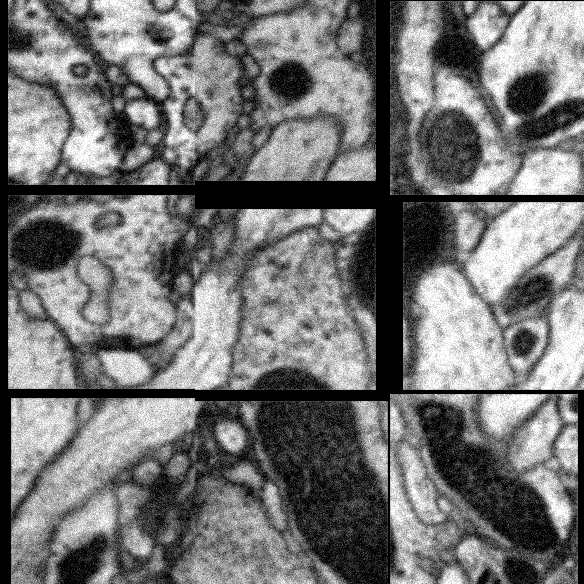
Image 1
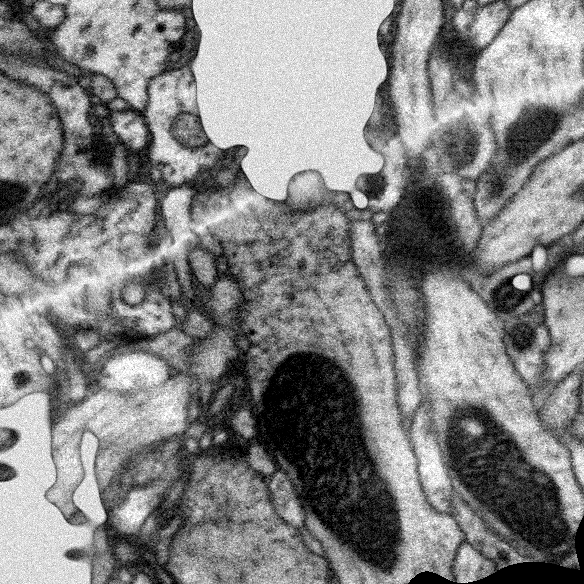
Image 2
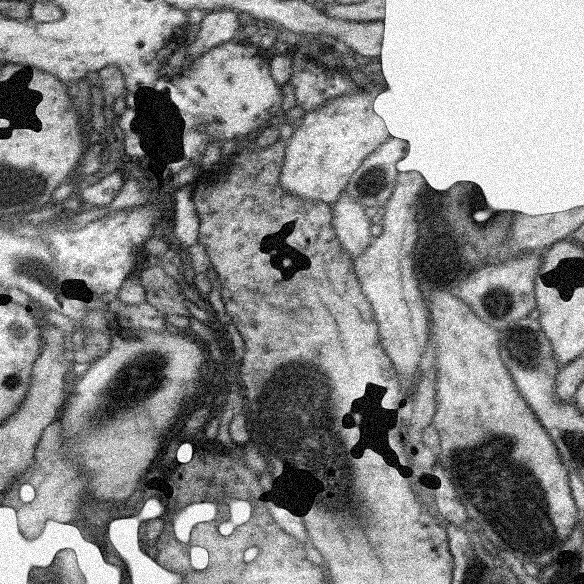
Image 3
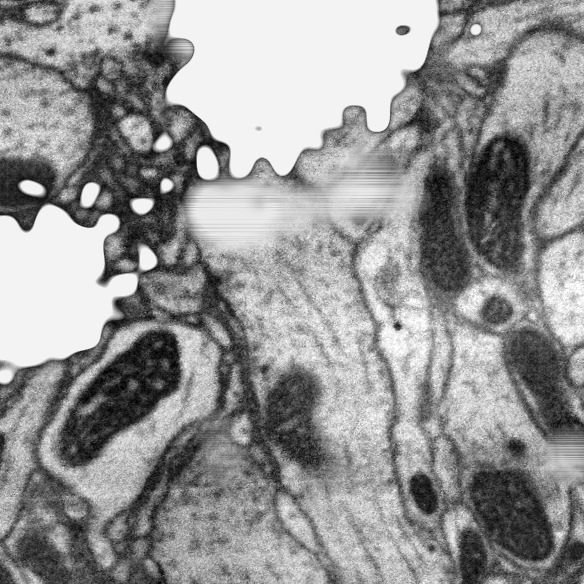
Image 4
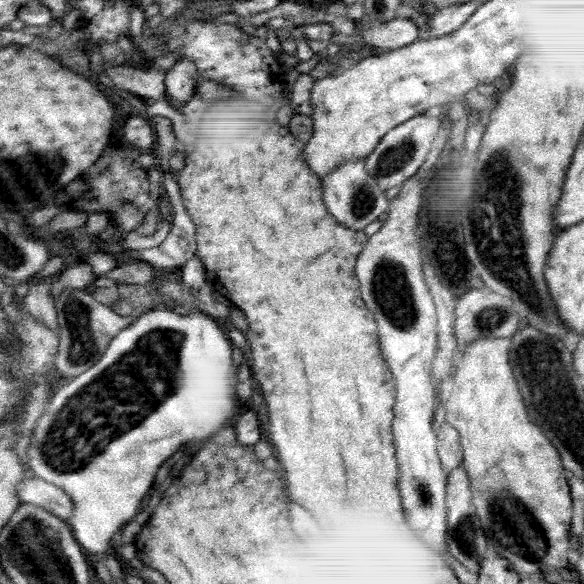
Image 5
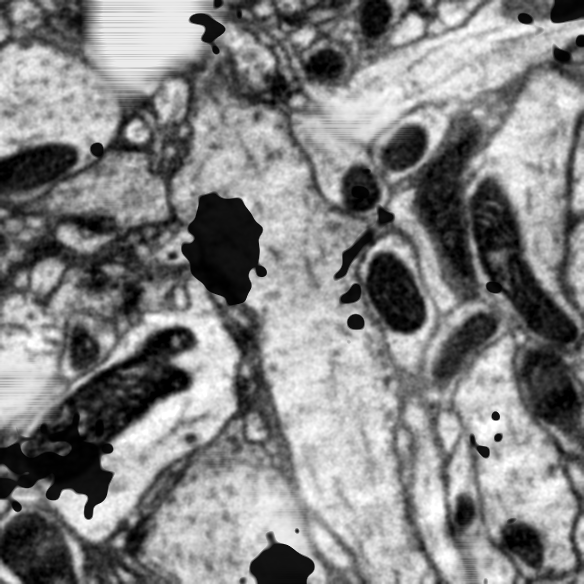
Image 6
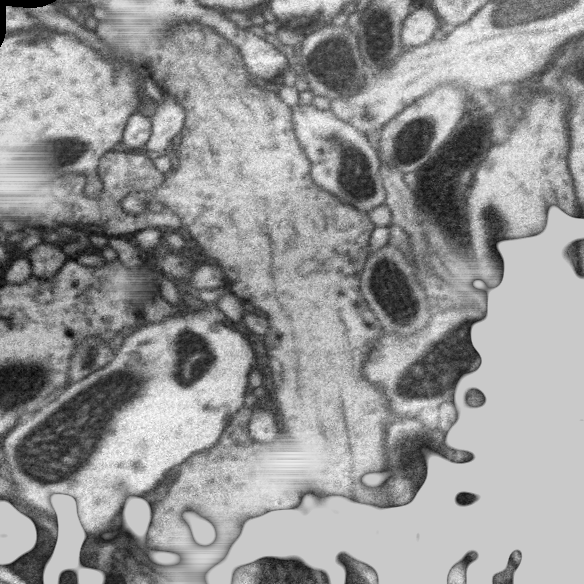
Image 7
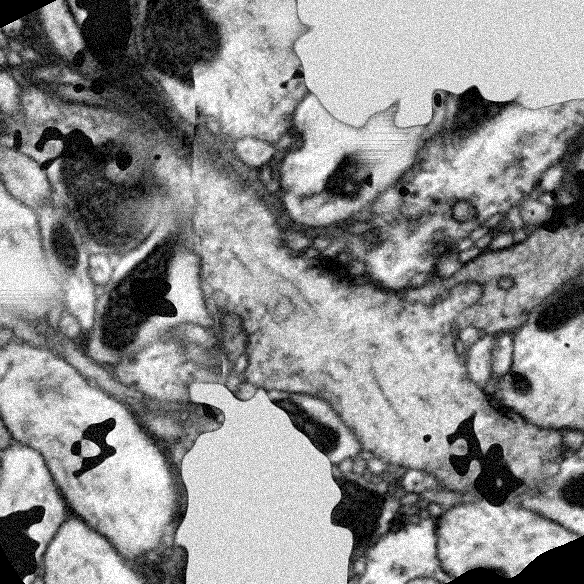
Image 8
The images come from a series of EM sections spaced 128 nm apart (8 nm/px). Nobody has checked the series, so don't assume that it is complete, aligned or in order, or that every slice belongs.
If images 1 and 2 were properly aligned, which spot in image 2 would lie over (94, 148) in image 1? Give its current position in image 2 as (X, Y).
(79, 161)

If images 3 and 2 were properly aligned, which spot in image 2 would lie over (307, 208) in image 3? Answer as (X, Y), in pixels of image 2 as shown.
(314, 204)

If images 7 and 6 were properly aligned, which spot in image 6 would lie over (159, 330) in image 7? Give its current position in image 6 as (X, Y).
(159, 330)

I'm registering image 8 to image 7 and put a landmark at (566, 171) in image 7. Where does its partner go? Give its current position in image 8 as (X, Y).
(102, 533)

